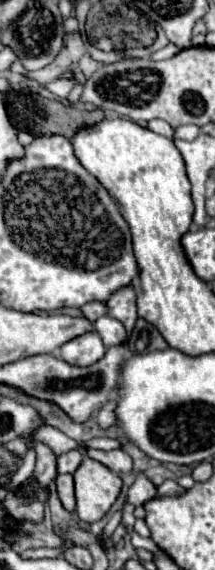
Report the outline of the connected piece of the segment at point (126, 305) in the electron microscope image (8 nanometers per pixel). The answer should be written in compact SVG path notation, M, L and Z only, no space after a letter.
M132 285L120 287L118 291L114 291L114 295L110 295L110 299L104 301L108 311L106 315L122 321L122 325L128 329L128 333L132 331L138 315L136 315L136 293Z

